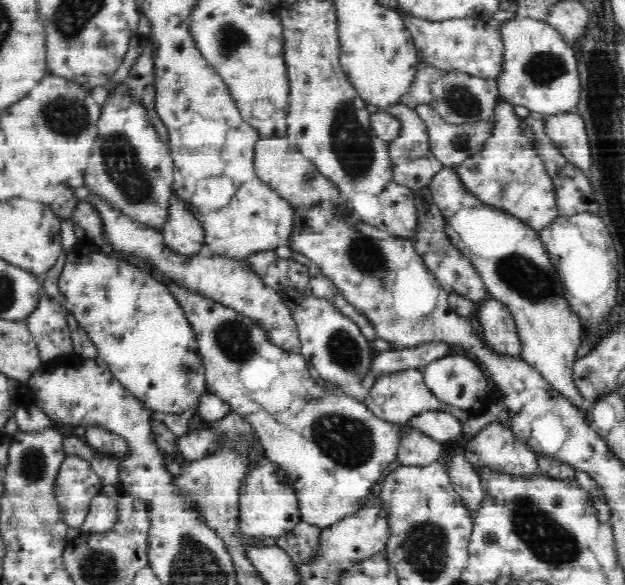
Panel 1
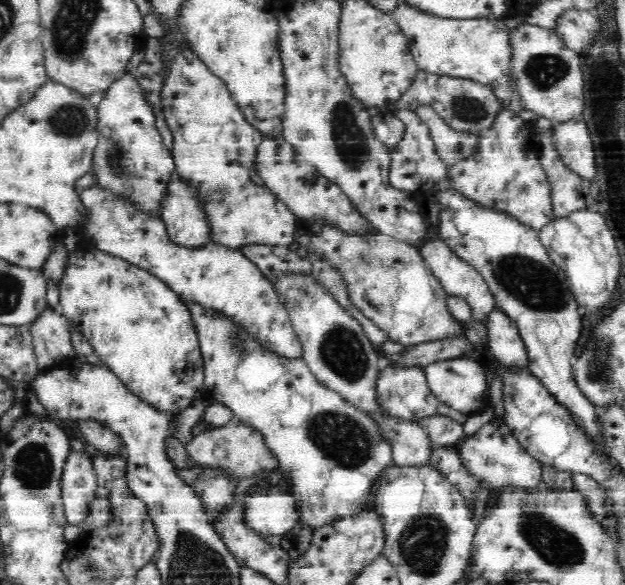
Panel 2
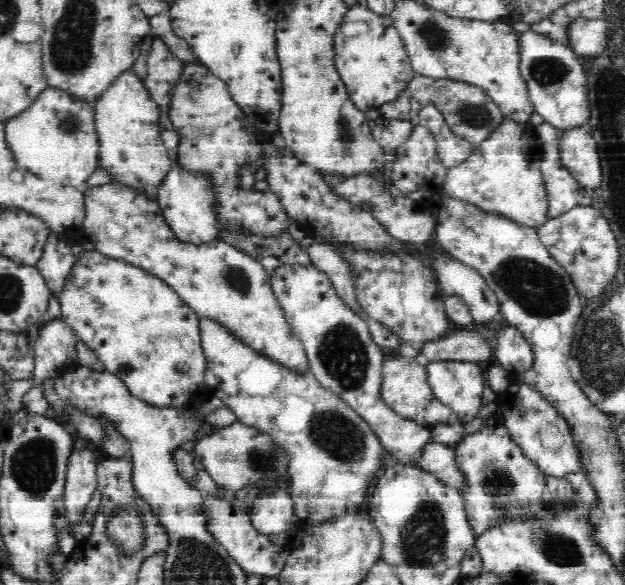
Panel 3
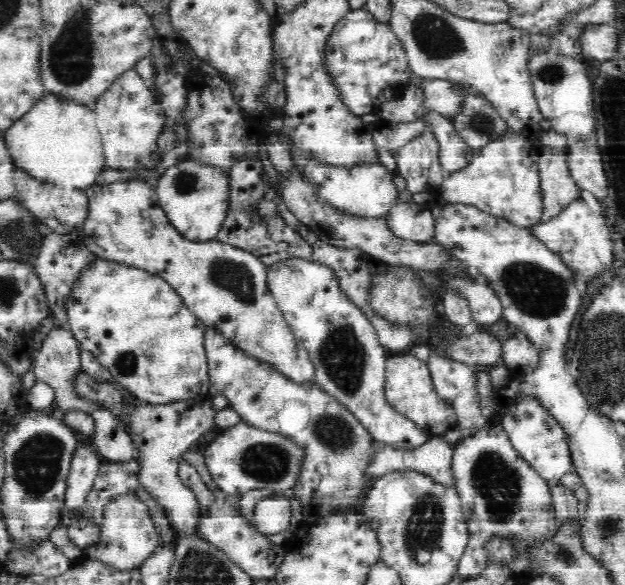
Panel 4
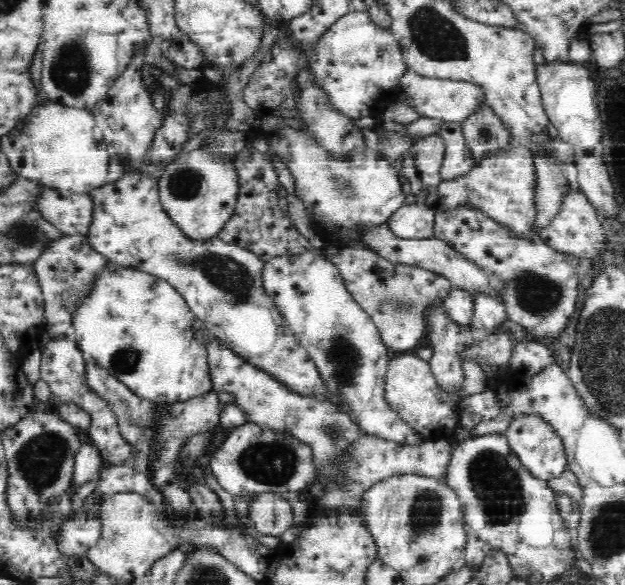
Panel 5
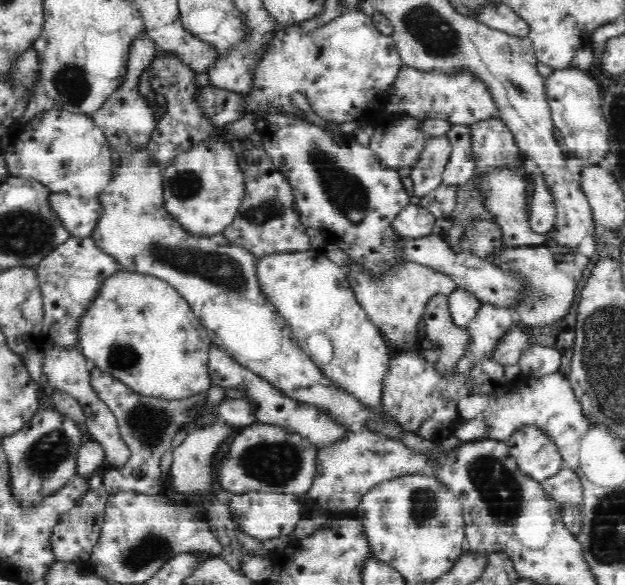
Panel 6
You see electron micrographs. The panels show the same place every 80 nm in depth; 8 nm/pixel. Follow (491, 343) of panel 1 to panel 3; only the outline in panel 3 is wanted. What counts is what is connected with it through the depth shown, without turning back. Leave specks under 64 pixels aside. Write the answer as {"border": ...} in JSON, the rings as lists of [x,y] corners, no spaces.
{"border":[[[500,319],[494,362],[498,362],[514,376],[523,374],[534,364],[534,349],[518,329],[502,322]]]}

